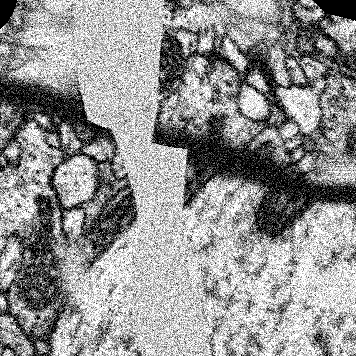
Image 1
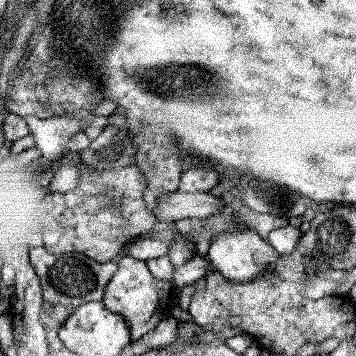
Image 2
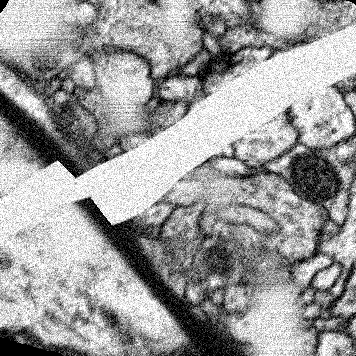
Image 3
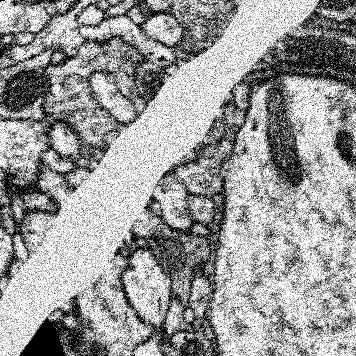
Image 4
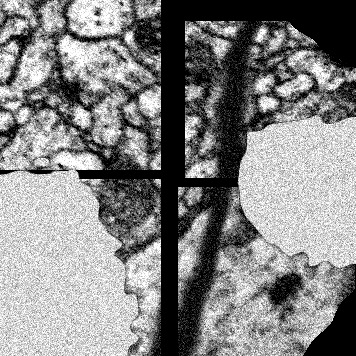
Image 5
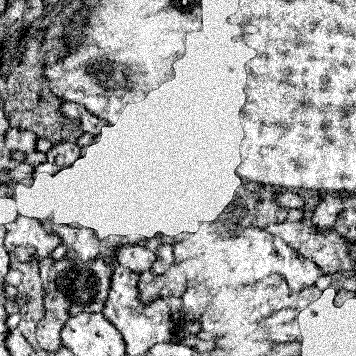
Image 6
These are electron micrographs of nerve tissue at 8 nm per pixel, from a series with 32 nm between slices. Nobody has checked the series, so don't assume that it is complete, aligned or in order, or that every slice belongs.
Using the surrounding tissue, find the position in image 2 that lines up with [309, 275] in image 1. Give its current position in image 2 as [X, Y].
[259, 30]

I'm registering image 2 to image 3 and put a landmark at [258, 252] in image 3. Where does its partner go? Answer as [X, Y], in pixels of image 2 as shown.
[76, 180]

